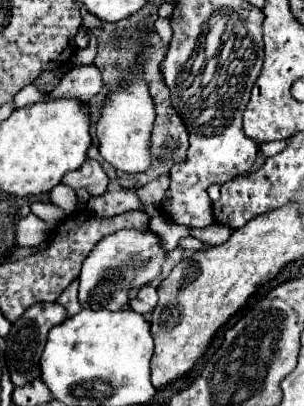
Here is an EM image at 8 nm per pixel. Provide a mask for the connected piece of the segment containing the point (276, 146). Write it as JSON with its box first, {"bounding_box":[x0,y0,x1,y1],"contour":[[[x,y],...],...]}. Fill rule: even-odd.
{"bounding_box":[260,141,288,157],"contour":[[[270,141],[270,143],[264,143],[264,145],[260,147],[260,151],[262,151],[266,157],[270,157],[270,155],[276,155],[276,153],[284,151],[286,145],[288,145],[288,141]]]}

